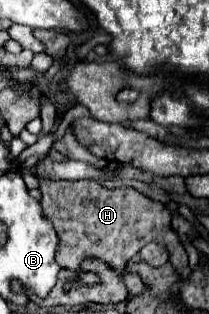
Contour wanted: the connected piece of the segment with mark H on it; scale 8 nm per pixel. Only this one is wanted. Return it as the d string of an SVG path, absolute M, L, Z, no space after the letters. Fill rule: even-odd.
M41 178L41 192L45 196L43 214L53 222L53 228L59 236L59 252L55 260L63 264L63 268L79 270L79 264L85 258L99 258L111 264L117 272L125 276L125 284L129 294L137 296L145 290L143 280L137 274L127 274L125 264L131 256L135 256L145 244L161 242L167 246L171 258L169 262L177 268L181 278L189 276L191 268L187 264L187 252L181 246L177 234L171 228L171 210L137 192L131 186L107 188L95 180L49 180Z

